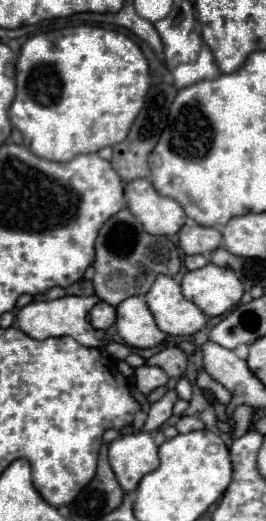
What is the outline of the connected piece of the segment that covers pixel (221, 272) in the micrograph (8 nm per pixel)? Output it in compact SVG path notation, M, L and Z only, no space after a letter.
M207 264L187 272L181 282L183 296L201 308L207 316L221 316L239 304L243 284L229 268Z

